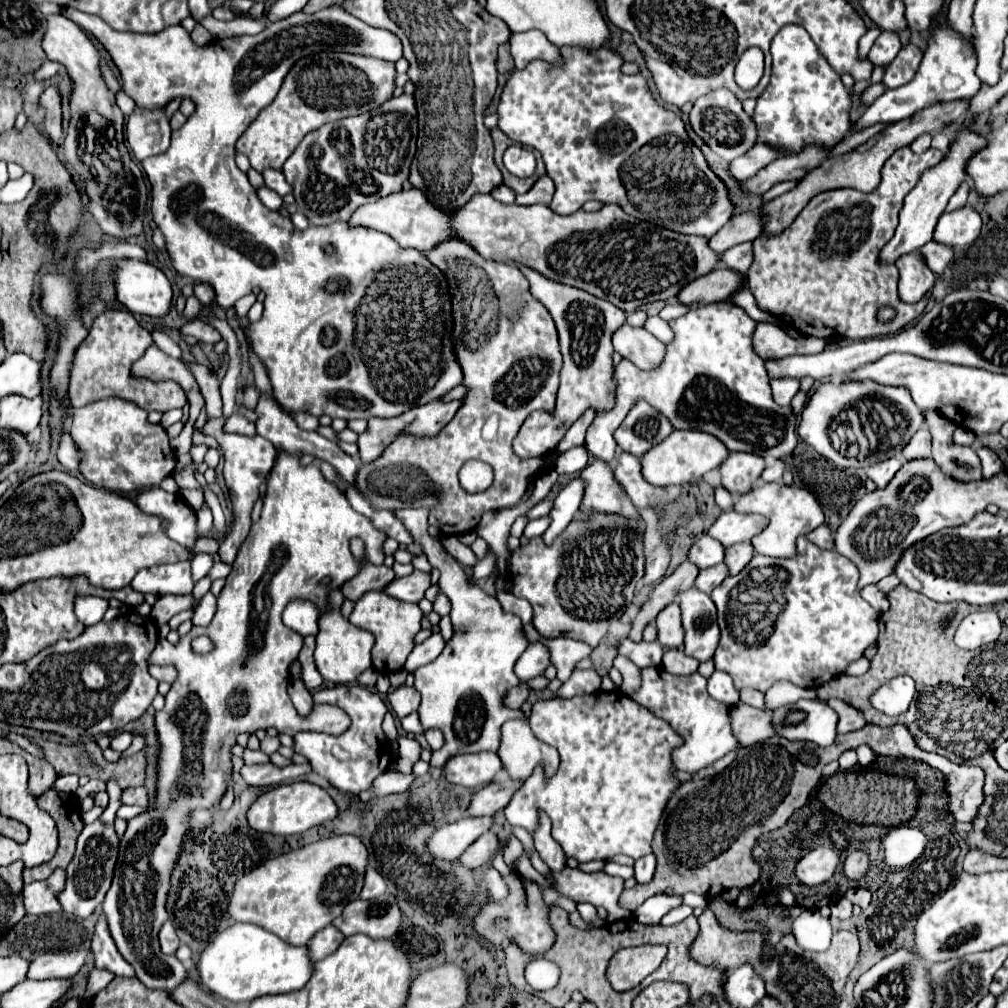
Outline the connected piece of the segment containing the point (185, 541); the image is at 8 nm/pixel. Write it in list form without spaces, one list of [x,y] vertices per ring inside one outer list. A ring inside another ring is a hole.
[[[160,487],[146,489],[138,495],[136,505],[150,515],[160,515],[166,521],[166,535],[180,545],[192,547],[196,541],[196,513],[188,509],[184,499],[176,493],[166,493]]]

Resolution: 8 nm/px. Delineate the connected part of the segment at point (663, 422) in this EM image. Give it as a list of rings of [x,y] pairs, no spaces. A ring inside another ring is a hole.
[[[640,399],[630,409],[624,423],[616,429],[614,439],[622,451],[642,457],[654,445],[662,443],[672,433],[672,429],[672,423],[668,423],[668,419],[660,415],[660,411]]]

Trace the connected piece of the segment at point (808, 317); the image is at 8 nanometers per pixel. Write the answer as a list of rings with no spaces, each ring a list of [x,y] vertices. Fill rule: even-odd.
[[[910,147],[898,149],[882,167],[882,175],[892,175],[892,179],[882,179],[872,193],[862,193],[856,189],[834,189],[816,195],[796,217],[796,221],[784,229],[780,235],[760,235],[754,239],[754,263],[748,271],[750,291],[756,297],[756,303],[762,311],[768,311],[780,317],[782,323],[792,325],[802,335],[816,337],[838,337],[846,335],[848,339],[870,339],[880,335],[892,335],[904,329],[908,323],[918,319],[926,309],[926,299],[918,303],[904,303],[898,295],[898,269],[894,265],[880,263],[880,251],[888,239],[892,239],[898,225],[898,211],[906,193],[918,183],[924,169],[936,165],[944,157],[938,149],[928,149],[922,155],[914,155]],[[882,305],[890,305],[898,311],[896,319],[890,323],[878,323],[876,311]]]

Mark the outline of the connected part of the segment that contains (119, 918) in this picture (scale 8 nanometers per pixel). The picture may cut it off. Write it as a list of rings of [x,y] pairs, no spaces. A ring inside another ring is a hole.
[[[282,449],[276,451],[276,463],[266,481],[260,521],[252,525],[246,541],[238,551],[238,557],[232,565],[232,573],[226,577],[226,587],[218,597],[218,609],[212,623],[208,625],[208,629],[192,627],[192,631],[186,637],[182,637],[178,645],[172,645],[166,639],[158,641],[152,653],[152,663],[174,663],[178,667],[178,679],[166,693],[164,709],[154,713],[154,729],[160,743],[156,767],[156,801],[148,811],[128,821],[128,829],[120,839],[120,855],[116,861],[112,887],[102,903],[102,911],[108,919],[108,927],[120,955],[134,967],[136,977],[148,989],[172,991],[172,987],[178,987],[184,981],[184,975],[188,975],[184,965],[180,969],[180,961],[174,955],[164,955],[160,951],[158,929],[168,919],[166,897],[170,891],[174,867],[180,859],[180,851],[184,849],[182,841],[192,827],[190,815],[198,807],[214,807],[228,791],[228,777],[232,777],[230,757],[232,747],[236,745],[236,737],[240,733],[253,734],[258,729],[267,730],[270,727],[276,727],[278,733],[286,735],[296,735],[298,731],[320,731],[328,735],[340,735],[348,729],[350,723],[348,715],[340,711],[340,707],[314,705],[310,715],[306,715],[304,719],[294,709],[286,693],[290,679],[288,665],[298,657],[302,649],[302,635],[282,623],[282,611],[292,599],[310,599],[324,611],[328,593],[332,589],[341,588],[360,569],[360,565],[354,561],[350,553],[350,539],[360,537],[366,545],[366,559],[370,563],[382,565],[382,545],[386,541],[386,533],[378,531],[368,517],[356,513],[350,507],[346,495],[334,483],[324,479],[316,463],[302,465],[300,455],[292,455]],[[326,577],[330,579],[330,583],[322,583]],[[198,635],[208,635],[216,643],[216,649],[208,655],[194,655],[190,641]]]

